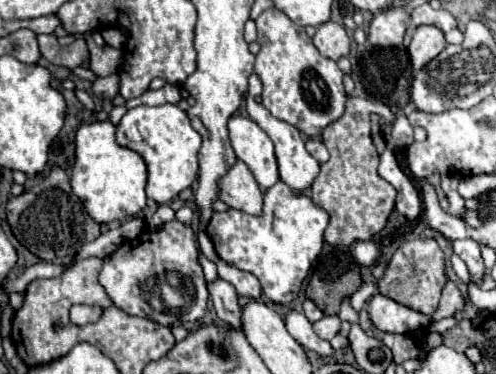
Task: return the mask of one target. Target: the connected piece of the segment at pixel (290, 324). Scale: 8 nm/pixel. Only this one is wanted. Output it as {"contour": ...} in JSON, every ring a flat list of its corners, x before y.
{"contour":[[291,309,291,311,283,317,283,321,285,321,285,327,287,327,289,335,291,335,299,345,303,345,305,349,317,351,317,353,323,355,323,357,333,355,331,345,329,345,327,341,323,341,321,337,317,337,317,333,313,331,309,319,307,319,303,313]]}

